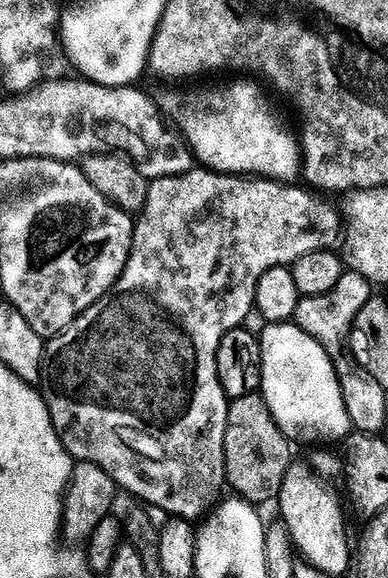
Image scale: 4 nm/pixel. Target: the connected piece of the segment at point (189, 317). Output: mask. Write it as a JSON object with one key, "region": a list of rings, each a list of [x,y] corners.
{"region":[[[194,167],[189,173],[160,177],[149,184],[144,212],[139,214],[132,230],[132,250],[122,275],[105,297],[99,297],[69,329],[51,338],[44,346],[44,358],[40,364],[44,406],[48,408],[54,431],[69,458],[96,464],[123,492],[125,489],[130,496],[145,501],[140,503],[148,507],[153,505],[173,518],[196,523],[217,504],[216,488],[220,481],[222,485],[224,432],[230,404],[216,374],[218,343],[232,329],[241,328],[247,313],[254,308],[256,281],[274,267],[291,266],[296,261],[296,253],[306,255],[304,249],[300,249],[300,245],[304,245],[304,237],[300,237],[300,225],[304,225],[304,221],[300,221],[300,195],[303,191],[303,188],[288,183],[257,179],[251,175],[218,173],[207,167]]]}

